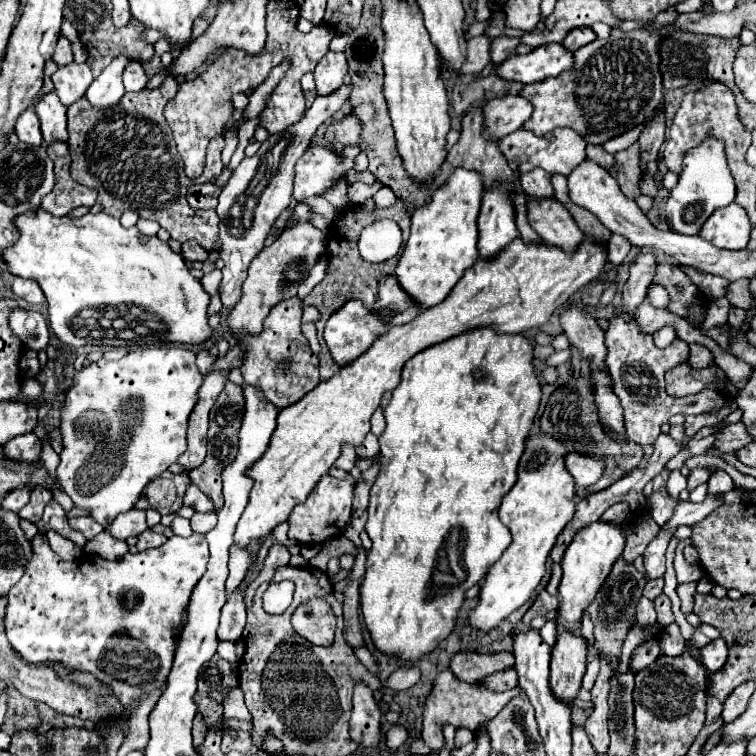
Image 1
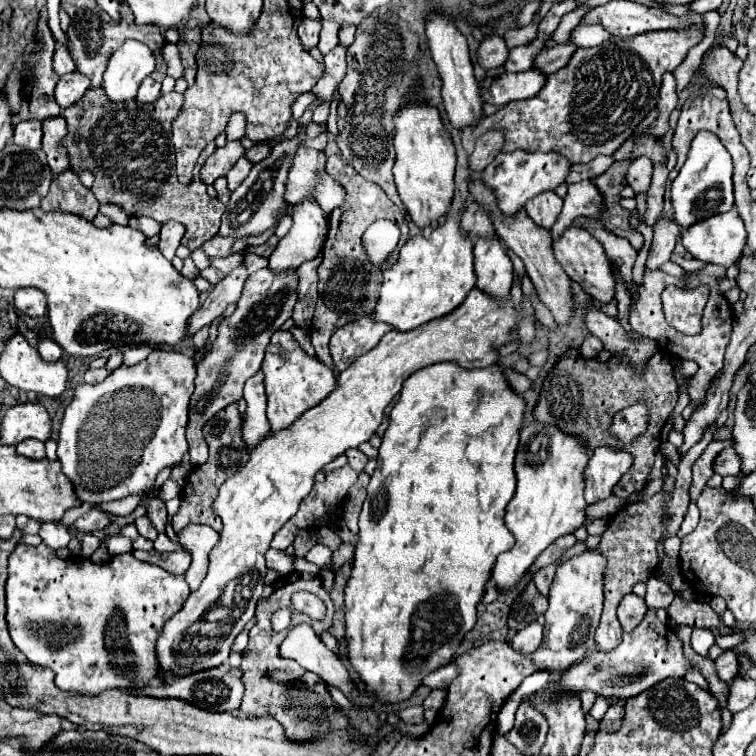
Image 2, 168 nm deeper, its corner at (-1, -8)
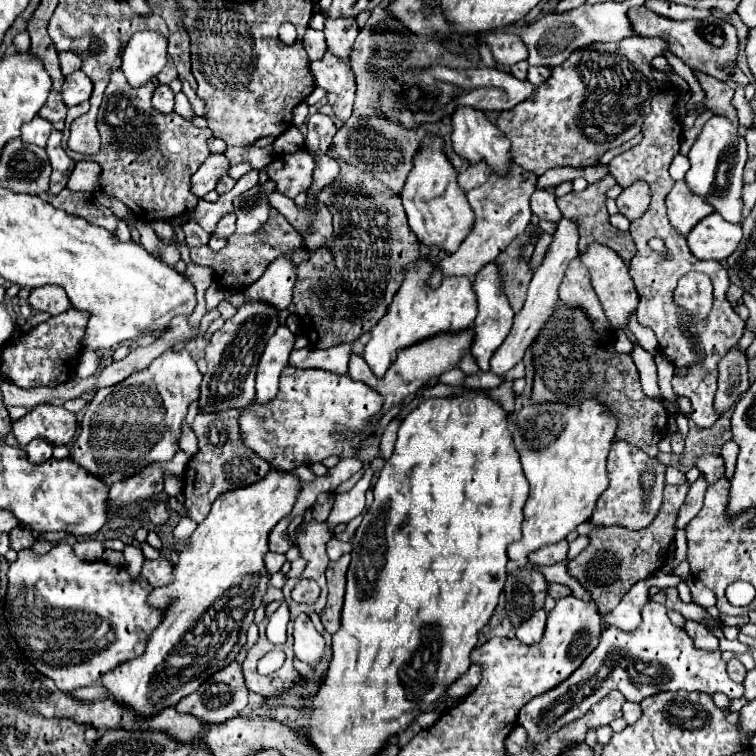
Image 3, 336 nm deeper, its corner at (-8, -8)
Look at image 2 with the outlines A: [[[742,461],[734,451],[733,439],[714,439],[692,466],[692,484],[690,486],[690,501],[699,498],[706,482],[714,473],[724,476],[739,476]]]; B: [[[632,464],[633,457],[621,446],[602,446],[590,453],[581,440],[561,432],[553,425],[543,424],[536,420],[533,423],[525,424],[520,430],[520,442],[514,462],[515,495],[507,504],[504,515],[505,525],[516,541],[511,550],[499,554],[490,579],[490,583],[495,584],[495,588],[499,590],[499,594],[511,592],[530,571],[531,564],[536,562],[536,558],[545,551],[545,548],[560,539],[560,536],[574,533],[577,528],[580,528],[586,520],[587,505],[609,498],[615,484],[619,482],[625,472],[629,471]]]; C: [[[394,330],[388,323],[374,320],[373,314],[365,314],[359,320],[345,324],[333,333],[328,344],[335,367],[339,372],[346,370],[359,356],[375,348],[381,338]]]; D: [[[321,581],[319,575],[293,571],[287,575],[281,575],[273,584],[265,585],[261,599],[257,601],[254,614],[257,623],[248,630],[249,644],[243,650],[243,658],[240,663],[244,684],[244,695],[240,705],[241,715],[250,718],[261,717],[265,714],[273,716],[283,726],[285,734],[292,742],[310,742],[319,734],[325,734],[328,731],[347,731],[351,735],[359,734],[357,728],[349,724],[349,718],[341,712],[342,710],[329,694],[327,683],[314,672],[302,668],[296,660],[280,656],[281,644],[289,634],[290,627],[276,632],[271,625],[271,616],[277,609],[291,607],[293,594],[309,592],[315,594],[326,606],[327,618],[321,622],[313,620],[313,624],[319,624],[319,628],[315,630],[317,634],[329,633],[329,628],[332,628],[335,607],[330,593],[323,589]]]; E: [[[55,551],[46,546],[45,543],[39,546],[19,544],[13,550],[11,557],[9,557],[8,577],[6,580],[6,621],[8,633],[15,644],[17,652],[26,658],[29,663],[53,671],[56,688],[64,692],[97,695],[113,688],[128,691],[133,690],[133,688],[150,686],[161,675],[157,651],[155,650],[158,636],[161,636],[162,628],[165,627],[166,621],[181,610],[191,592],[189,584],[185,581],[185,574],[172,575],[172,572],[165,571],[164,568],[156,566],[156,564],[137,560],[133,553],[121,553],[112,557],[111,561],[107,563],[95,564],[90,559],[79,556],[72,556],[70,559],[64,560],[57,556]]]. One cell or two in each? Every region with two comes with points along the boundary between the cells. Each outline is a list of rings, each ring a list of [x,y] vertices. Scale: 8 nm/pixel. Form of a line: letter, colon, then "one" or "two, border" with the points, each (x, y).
A: two, border (733, 447), (726, 447), (714, 459), (712, 465), (714, 472)
B: two, border (590, 453), (582, 471), (584, 483), (583, 496), (587, 504)
C: one
D: one
E: one

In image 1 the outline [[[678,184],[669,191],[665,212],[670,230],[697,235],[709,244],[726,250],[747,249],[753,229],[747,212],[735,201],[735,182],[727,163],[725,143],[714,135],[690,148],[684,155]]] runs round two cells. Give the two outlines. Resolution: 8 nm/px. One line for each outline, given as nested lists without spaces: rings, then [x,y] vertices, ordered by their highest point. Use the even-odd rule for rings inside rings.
[[[714,135],[690,148],[684,155],[678,184],[669,191],[665,212],[670,230],[678,234],[698,235],[702,224],[718,208],[735,201],[735,182],[727,163],[725,143]]]
[[[734,201],[714,211],[702,224],[697,236],[717,248],[744,250],[752,229],[747,212]]]

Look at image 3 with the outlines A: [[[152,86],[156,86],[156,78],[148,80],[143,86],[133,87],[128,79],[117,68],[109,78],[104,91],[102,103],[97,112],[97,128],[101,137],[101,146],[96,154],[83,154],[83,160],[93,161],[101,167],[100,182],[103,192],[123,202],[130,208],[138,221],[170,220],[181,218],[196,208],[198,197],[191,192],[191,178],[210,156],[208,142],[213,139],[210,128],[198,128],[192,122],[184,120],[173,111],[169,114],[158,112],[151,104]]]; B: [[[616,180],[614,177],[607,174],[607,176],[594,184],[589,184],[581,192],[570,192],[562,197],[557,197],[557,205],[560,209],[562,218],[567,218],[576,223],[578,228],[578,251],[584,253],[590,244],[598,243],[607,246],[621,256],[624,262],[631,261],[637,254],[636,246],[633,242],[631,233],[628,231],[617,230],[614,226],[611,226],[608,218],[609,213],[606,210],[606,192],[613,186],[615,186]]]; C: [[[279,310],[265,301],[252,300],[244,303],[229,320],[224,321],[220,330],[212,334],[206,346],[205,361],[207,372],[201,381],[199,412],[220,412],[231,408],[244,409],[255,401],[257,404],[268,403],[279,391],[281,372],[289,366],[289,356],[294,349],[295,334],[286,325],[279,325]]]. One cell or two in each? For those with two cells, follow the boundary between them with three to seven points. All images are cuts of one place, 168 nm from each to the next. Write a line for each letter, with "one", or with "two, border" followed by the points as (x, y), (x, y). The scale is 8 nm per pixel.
A: one
B: one
C: two, border (279, 325), (267, 340), (259, 357), (254, 377), (255, 400)

